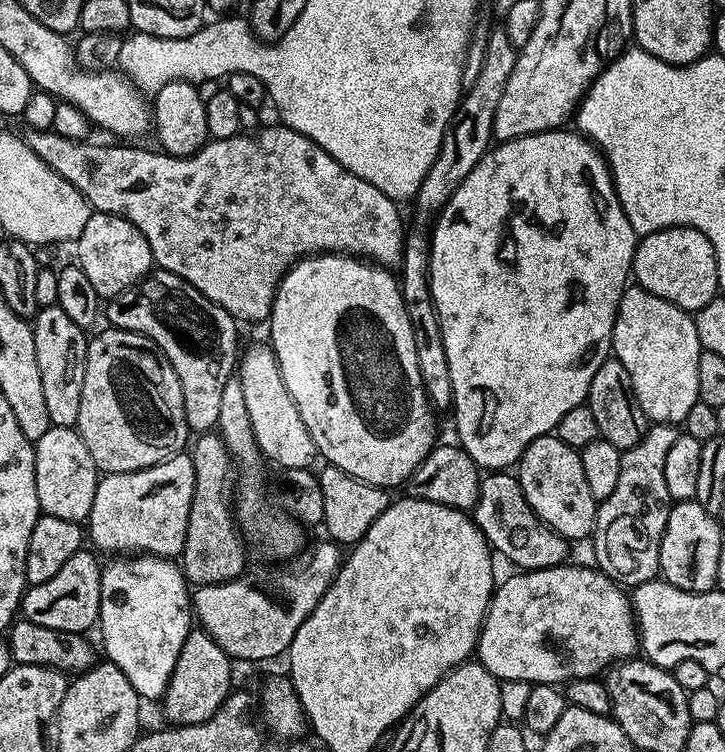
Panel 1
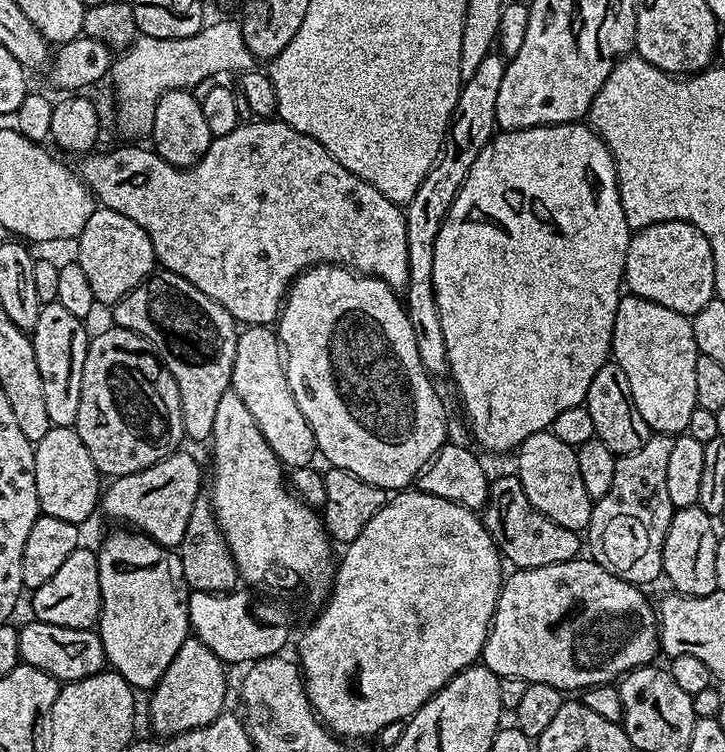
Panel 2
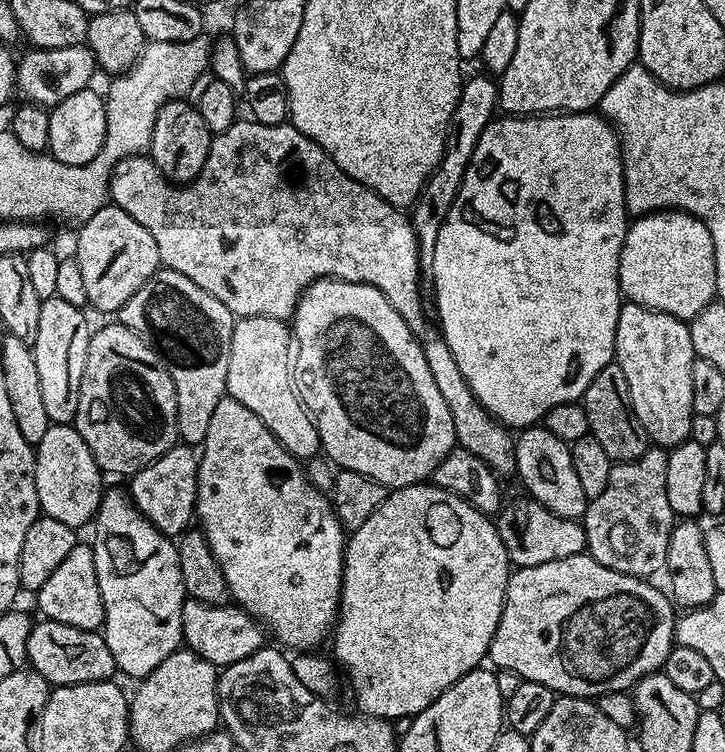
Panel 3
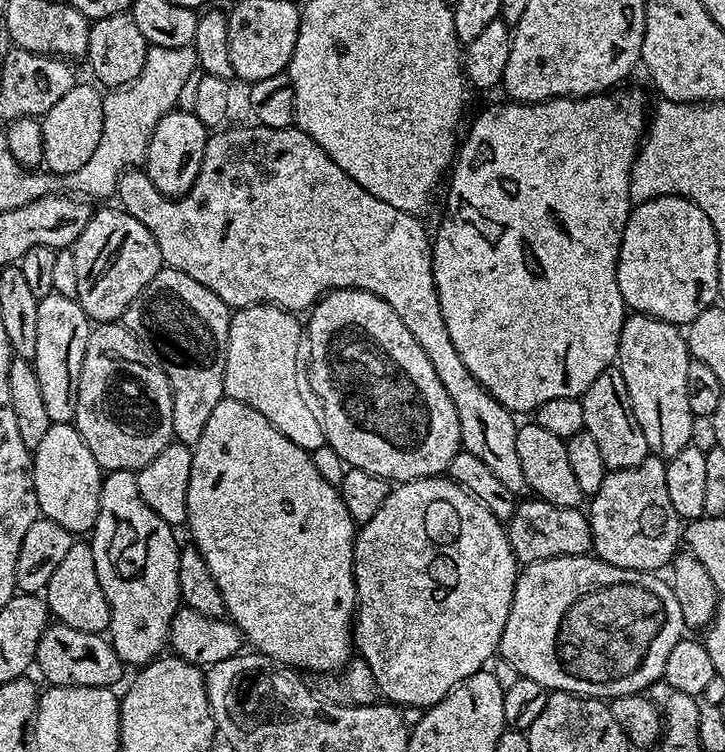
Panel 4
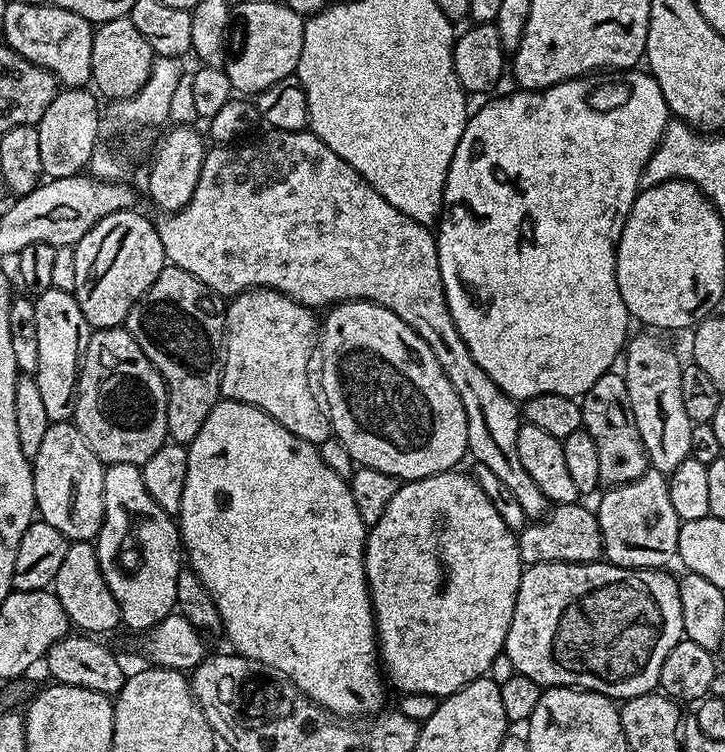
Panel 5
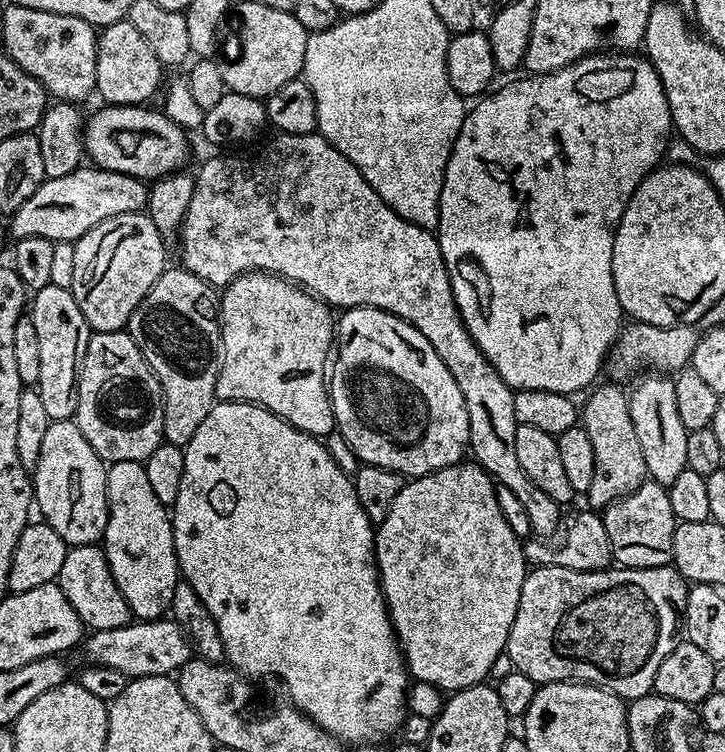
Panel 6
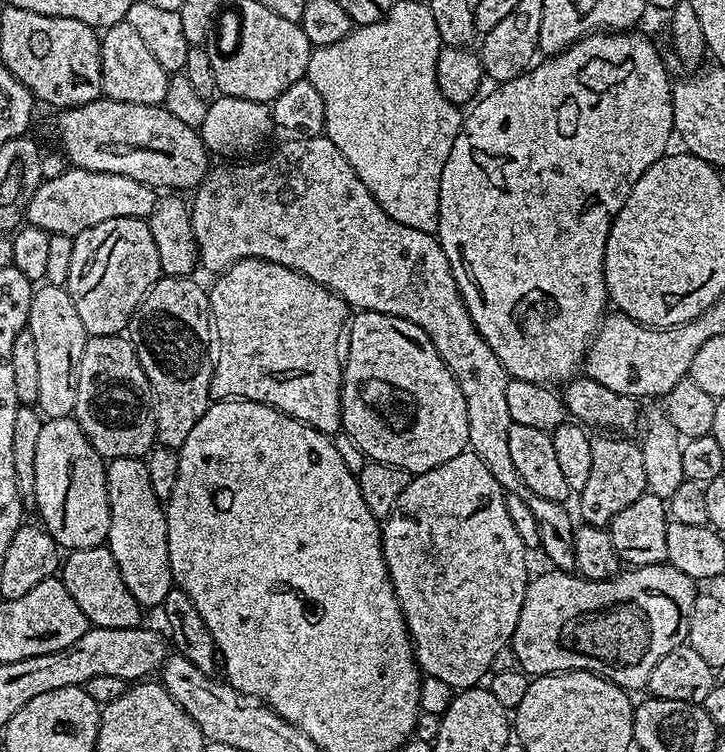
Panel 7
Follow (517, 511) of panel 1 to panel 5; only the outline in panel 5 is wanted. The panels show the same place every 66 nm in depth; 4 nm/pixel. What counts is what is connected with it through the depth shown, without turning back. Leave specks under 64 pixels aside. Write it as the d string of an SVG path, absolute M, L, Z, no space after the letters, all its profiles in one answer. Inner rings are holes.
M584 502L575 504L558 504L549 507L548 511L539 520L525 523L519 529L516 541L520 551L520 559L525 565L530 564L594 564L604 556L602 530L598 526L598 518L591 507L587 508Z

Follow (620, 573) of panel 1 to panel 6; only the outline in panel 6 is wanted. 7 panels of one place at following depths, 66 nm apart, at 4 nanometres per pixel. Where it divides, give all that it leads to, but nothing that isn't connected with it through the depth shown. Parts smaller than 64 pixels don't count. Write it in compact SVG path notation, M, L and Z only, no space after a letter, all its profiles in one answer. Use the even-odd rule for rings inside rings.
M655 482L638 486L626 498L603 509L606 534L610 534L612 559L621 568L663 568L672 564L677 518L670 510L667 487Z

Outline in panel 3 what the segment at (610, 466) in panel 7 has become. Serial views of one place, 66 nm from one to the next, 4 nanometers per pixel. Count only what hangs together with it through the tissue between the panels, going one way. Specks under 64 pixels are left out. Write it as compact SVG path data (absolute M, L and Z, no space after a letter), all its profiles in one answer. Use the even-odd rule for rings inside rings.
M614 362L598 370L594 382L590 382L583 394L582 403L586 410L590 435L602 442L602 450L606 450L606 454L614 462L638 458L650 446L648 435L642 430L642 422L638 422L632 409L626 378Z

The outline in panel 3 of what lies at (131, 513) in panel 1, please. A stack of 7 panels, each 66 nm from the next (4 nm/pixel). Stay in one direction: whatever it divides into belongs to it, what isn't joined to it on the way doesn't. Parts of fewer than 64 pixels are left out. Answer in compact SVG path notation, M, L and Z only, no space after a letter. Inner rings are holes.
M180 442L175 448L166 450L166 454L162 454L131 477L130 495L132 503L165 536L179 537L189 531L191 524L188 523L193 523L199 465L197 449Z

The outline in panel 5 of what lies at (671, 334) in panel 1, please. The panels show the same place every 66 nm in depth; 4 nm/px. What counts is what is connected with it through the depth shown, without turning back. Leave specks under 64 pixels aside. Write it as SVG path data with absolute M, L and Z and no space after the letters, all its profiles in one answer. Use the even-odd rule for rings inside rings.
M640 330L640 332L631 337L626 345L626 360L628 356L628 365L622 368L622 375L626 382L626 390L630 394L630 410L634 410L634 422L638 422L638 434L642 434L642 442L644 449L648 455L648 463L651 467L659 470L659 472L670 474L678 466L682 466L682 462L690 457L690 430L692 429L692 419L686 414L686 405L682 402L682 360L676 357L676 352L664 340L659 340L659 335L653 334L648 330Z

